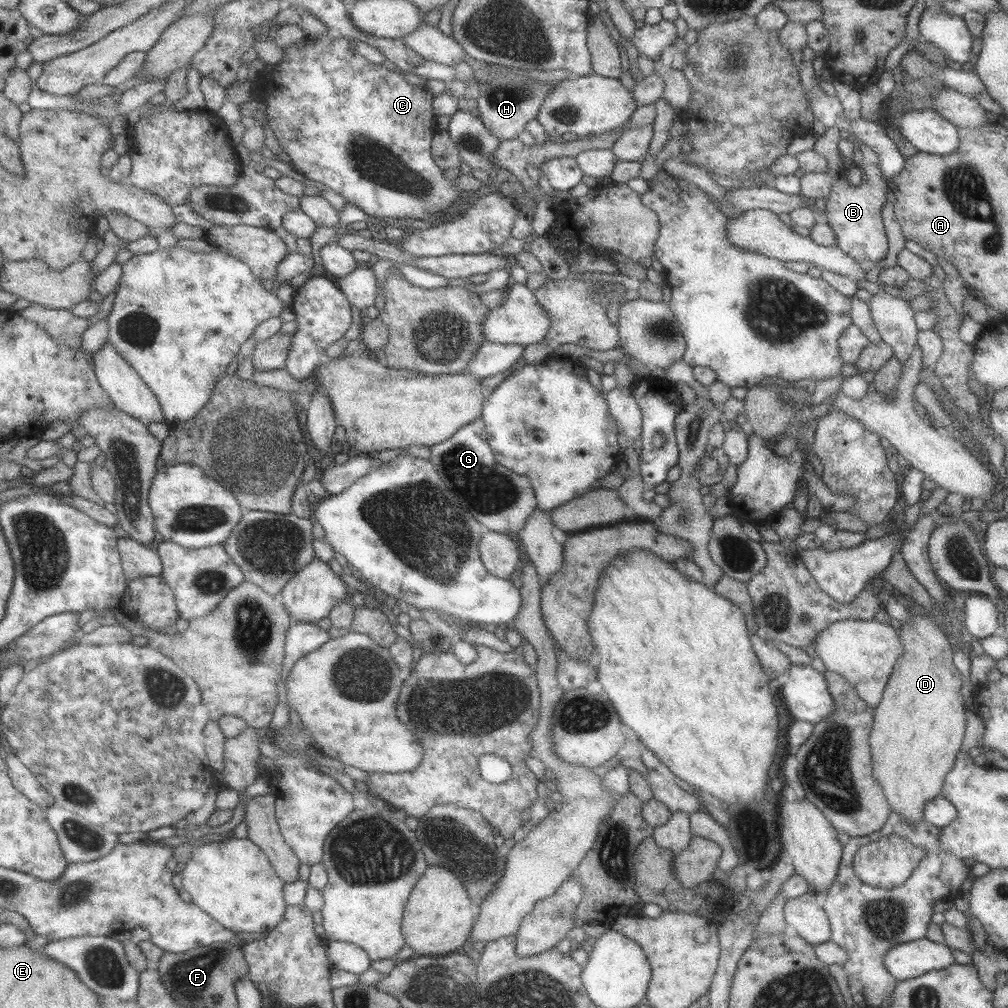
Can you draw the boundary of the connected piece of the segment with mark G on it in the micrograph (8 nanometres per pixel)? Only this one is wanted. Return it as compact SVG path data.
M482 417L460 427L446 442L437 444L430 449L430 459L438 466L443 479L447 482L448 488L454 493L456 499L460 500L463 508L473 518L479 520L480 525L486 526L489 531L519 534L520 530L526 526L528 518L536 512L537 502L531 480L525 476L517 475L495 459L494 449L487 439L487 427Z

